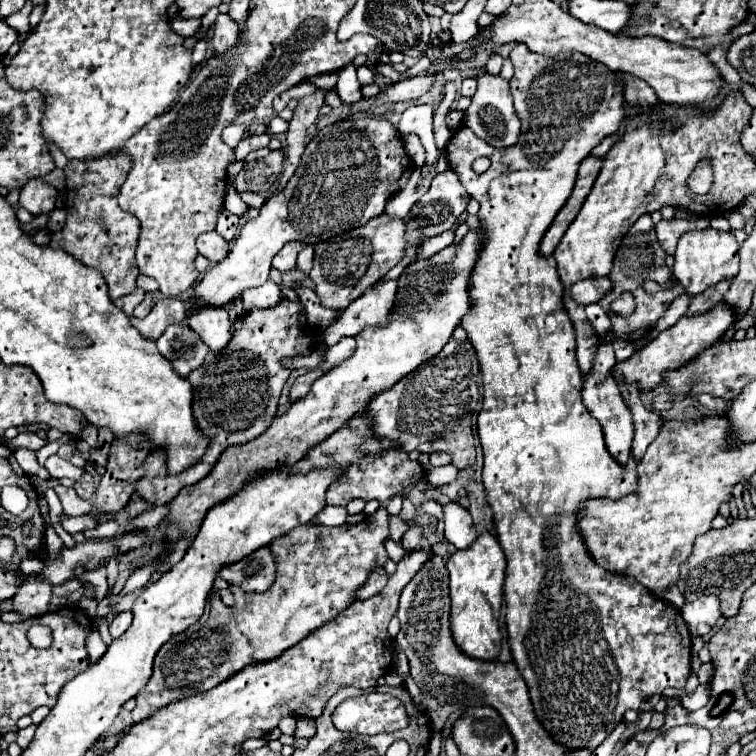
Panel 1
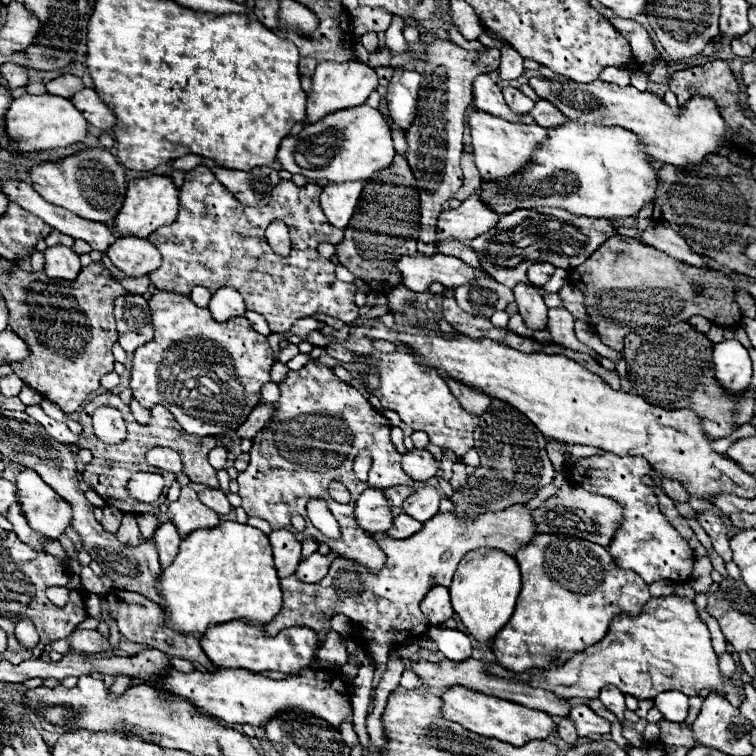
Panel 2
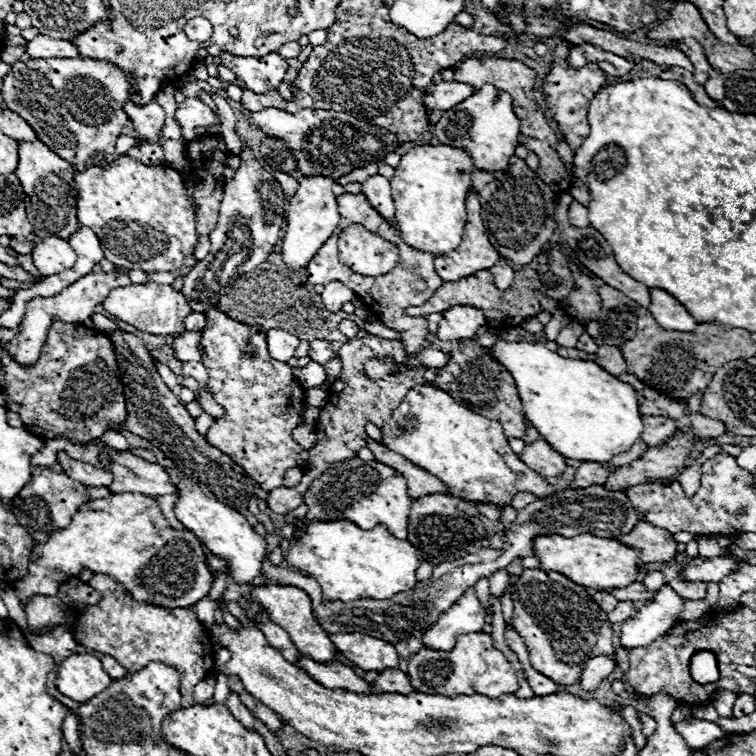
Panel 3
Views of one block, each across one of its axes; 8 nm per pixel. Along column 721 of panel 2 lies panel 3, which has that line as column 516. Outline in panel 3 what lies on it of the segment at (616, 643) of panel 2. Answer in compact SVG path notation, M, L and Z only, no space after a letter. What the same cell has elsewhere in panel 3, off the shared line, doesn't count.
M486 632L464 634L458 638L456 648L450 652L422 648L408 660L408 676L416 692L430 692L430 694L484 694L490 698L498 698L500 694L516 692L518 690L518 676L512 668L512 662L494 648L492 636Z

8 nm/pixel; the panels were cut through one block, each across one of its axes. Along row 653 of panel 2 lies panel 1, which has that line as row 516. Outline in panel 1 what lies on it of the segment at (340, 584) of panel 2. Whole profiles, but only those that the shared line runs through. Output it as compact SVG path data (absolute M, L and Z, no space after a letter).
M378 508L358 524L344 524L328 528L322 524L304 524L278 536L270 544L276 562L274 584L262 594L246 594L231 585L234 606L226 606L220 596L212 598L208 620L202 628L190 628L162 646L154 660L154 672L148 684L136 696L132 720L140 722L150 718L158 708L206 692L224 682L244 666L254 662L272 660L278 652L288 650L294 642L302 640L310 630L316 630L334 614L340 614L354 602L356 590L368 580L374 568L384 566L388 560L384 542L388 538L388 512Z

